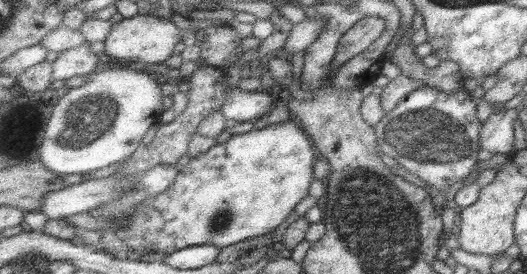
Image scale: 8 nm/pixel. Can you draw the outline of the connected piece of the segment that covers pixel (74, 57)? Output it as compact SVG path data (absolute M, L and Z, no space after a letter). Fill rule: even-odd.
M85 41L79 46L64 50L53 62L54 80L69 80L73 76L85 76L97 68L99 54L91 50L91 43Z

